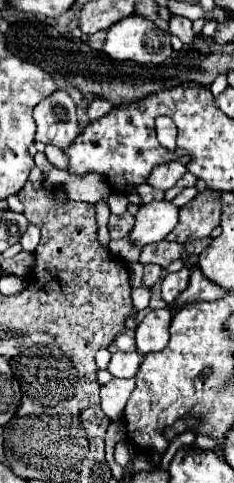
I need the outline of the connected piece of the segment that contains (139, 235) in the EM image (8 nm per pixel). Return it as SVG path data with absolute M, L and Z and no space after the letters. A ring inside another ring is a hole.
M149 202L135 214L135 226L129 232L131 240L139 246L165 240L179 220L179 208L173 202Z

